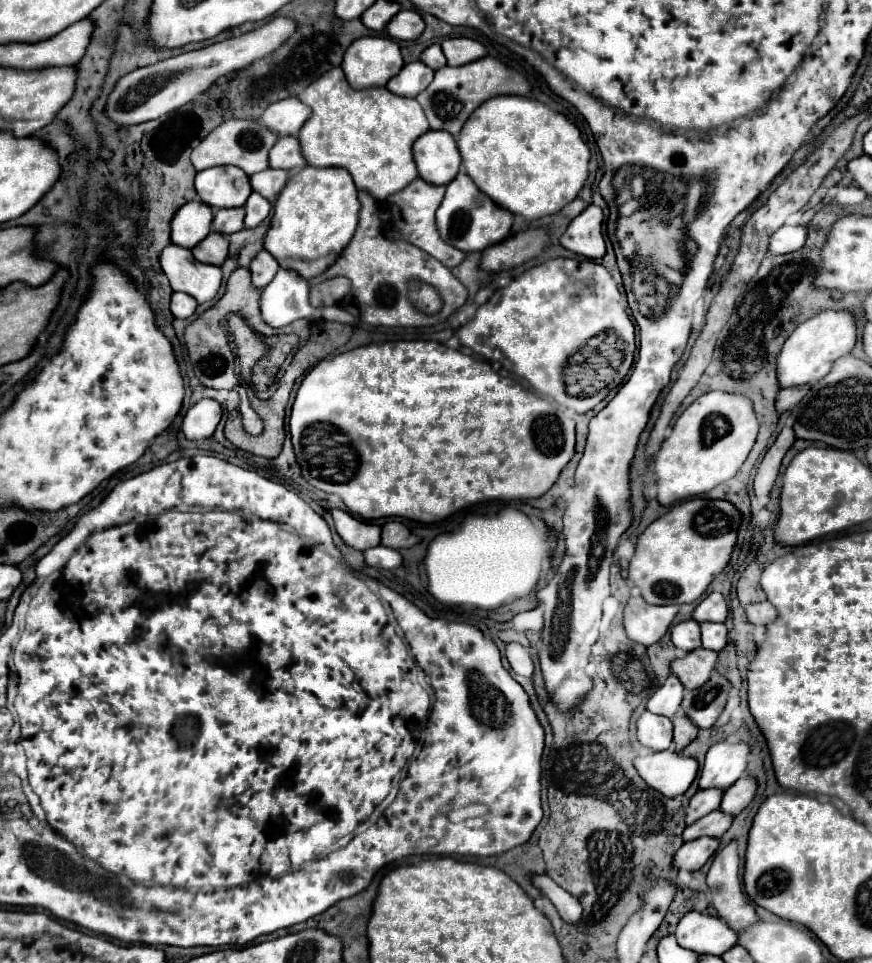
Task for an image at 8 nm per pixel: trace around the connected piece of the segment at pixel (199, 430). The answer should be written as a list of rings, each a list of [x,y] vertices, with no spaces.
[[[201,400],[193,404],[181,424],[181,430],[187,440],[205,440],[211,438],[221,420],[221,406],[215,400]]]

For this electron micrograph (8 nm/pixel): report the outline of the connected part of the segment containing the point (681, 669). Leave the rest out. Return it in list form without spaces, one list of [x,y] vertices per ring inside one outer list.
[[[697,648],[691,650],[687,656],[673,660],[671,670],[677,674],[677,678],[687,690],[695,690],[709,680],[711,672],[715,670],[715,662],[717,654],[713,650]]]

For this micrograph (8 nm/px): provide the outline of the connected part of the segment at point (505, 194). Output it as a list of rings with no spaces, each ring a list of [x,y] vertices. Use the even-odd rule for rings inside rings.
[[[495,96],[479,106],[463,126],[457,148],[463,158],[465,172],[473,178],[477,188],[487,194],[499,208],[511,214],[521,214],[527,220],[539,220],[559,212],[565,204],[573,202],[589,176],[589,146],[583,142],[581,132],[563,114],[549,106],[523,98],[523,96]]]

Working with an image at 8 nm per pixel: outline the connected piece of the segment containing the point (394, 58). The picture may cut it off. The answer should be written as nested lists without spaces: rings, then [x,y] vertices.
[[[365,36],[345,50],[341,68],[351,88],[381,88],[403,68],[403,58],[391,38]]]

